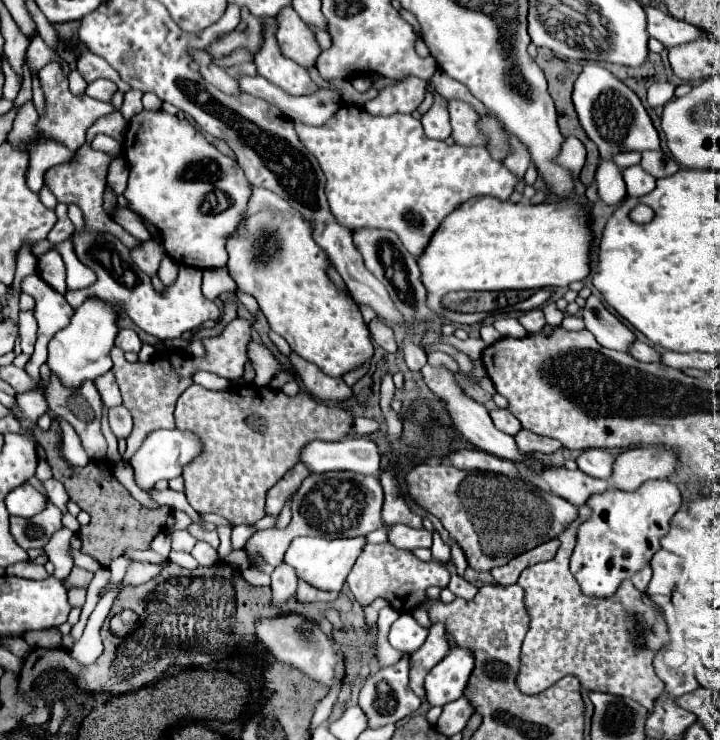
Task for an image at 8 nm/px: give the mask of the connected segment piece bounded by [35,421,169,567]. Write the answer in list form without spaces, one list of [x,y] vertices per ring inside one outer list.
[[[57,421],[51,423],[49,431],[41,431],[35,427],[35,439],[47,451],[47,463],[53,469],[53,477],[63,483],[63,487],[69,493],[69,499],[75,501],[83,511],[87,511],[91,515],[91,523],[87,527],[79,529],[79,537],[83,543],[81,551],[85,555],[91,555],[103,567],[107,567],[127,547],[131,547],[131,549],[149,547],[149,541],[165,527],[169,507],[161,507],[157,511],[141,507],[115,477],[105,479],[99,473],[97,463],[93,463],[93,461],[87,467],[73,467],[73,465],[65,463],[65,459],[61,455],[61,429],[59,429]]]

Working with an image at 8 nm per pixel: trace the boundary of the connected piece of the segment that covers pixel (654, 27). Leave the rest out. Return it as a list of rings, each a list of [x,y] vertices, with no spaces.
[[[645,7],[647,13],[647,31],[651,37],[659,39],[667,49],[673,45],[681,45],[685,41],[695,39],[697,35],[701,35],[703,31],[689,25],[689,23],[681,23],[675,17],[671,17],[669,13],[657,9],[657,7]]]

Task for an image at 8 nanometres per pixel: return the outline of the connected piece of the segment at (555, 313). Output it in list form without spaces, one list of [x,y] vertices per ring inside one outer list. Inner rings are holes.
[[[549,301],[547,305],[543,305],[543,313],[545,313],[545,319],[547,319],[549,325],[561,325],[563,313],[557,309],[555,301]]]

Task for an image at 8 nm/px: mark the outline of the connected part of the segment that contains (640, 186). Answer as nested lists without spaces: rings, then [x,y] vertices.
[[[641,165],[623,169],[623,179],[627,185],[627,197],[643,197],[655,189],[655,177],[649,175]]]

